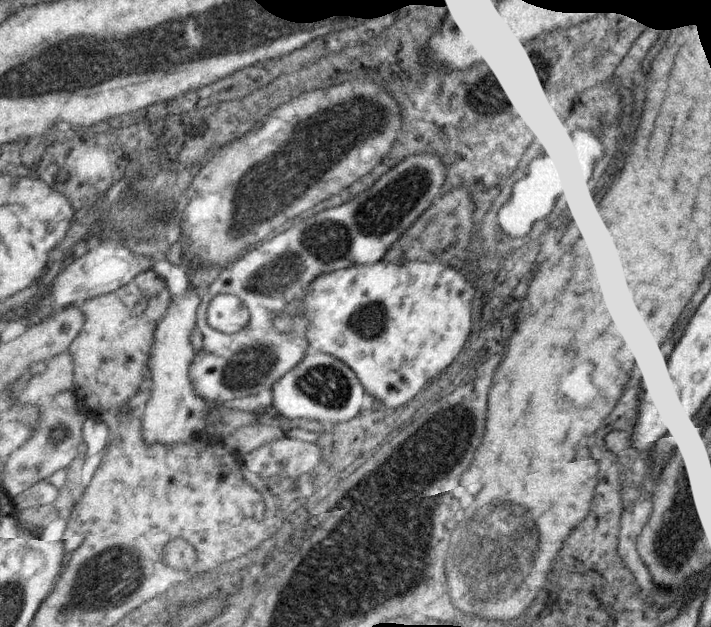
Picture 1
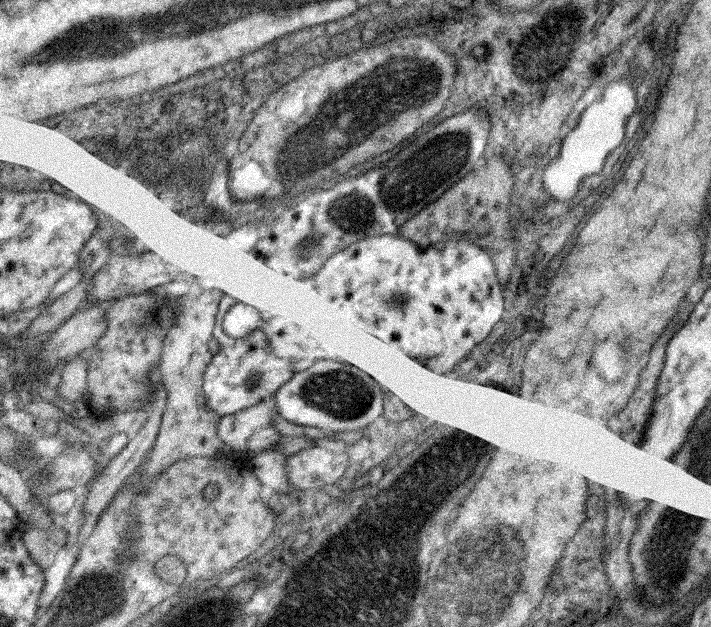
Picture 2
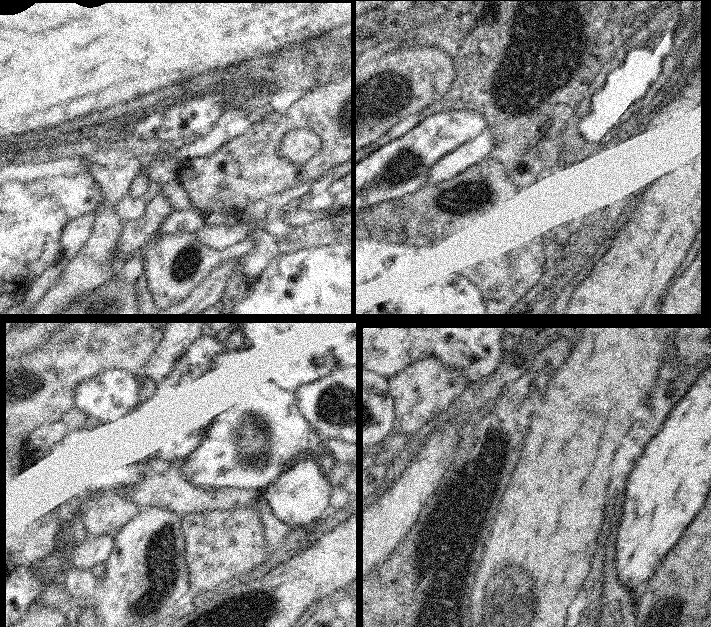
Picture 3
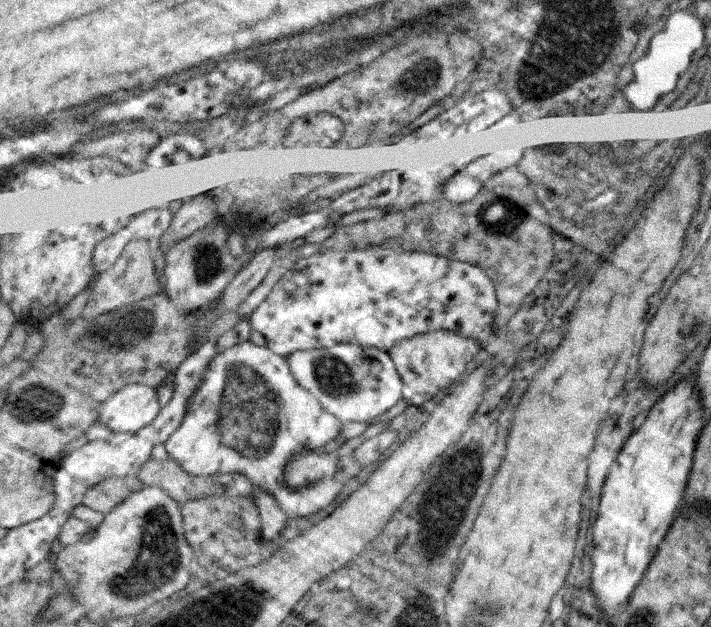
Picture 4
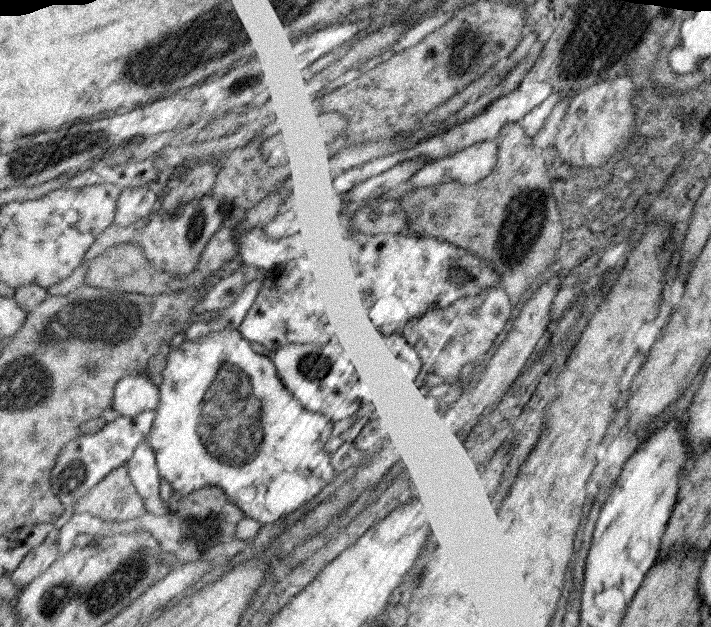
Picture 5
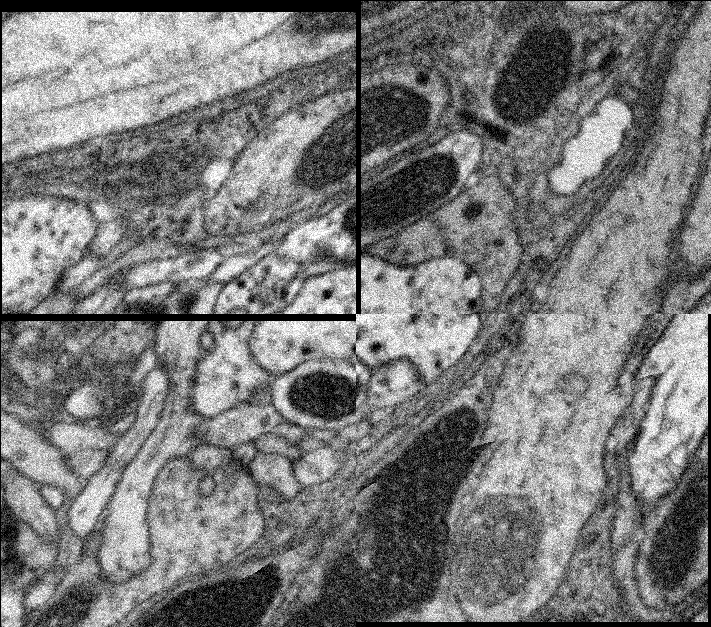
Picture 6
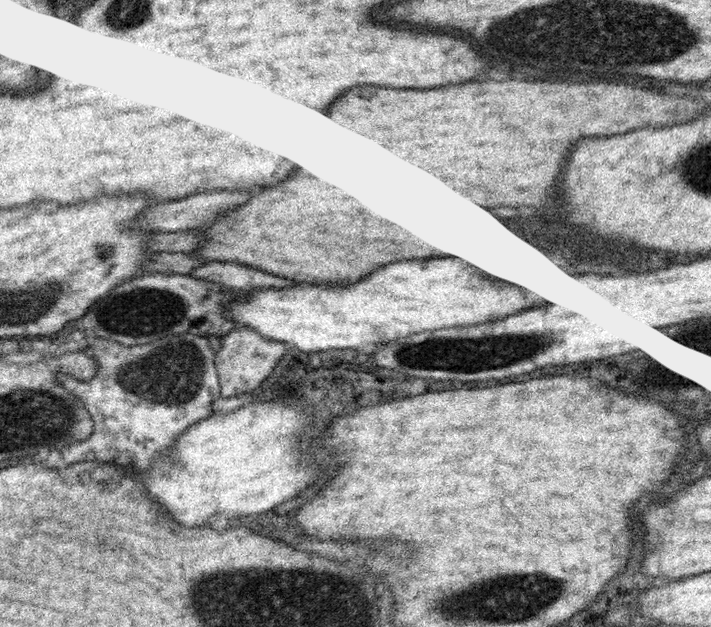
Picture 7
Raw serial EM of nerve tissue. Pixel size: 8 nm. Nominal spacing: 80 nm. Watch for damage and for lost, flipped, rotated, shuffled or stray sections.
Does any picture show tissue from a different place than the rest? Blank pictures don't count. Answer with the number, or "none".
7

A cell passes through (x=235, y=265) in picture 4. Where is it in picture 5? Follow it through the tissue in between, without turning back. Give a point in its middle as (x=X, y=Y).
(x=175, y=245)

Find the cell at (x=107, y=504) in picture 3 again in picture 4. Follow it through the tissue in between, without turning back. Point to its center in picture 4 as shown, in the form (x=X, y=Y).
(x=111, y=493)

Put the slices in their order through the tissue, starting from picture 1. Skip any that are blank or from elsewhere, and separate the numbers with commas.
1, 2, 6, 3, 4, 5

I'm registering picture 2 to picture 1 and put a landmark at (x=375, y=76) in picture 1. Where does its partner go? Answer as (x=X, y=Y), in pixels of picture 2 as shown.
(x=415, y=41)

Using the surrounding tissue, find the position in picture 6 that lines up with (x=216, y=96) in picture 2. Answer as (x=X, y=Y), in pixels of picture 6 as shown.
(x=190, y=140)

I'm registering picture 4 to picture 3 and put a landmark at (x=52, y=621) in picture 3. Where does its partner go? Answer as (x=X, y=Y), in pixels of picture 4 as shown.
(x=44, y=585)

